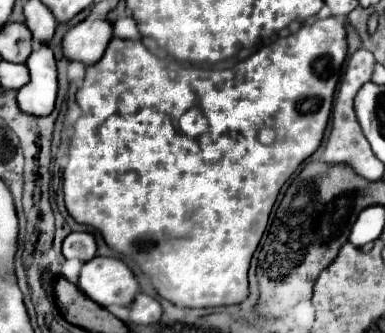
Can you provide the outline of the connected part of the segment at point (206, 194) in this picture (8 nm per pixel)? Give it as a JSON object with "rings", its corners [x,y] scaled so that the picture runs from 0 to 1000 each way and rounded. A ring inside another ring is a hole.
{"rings":[[[834,57],[834,63],[792,69],[771,99],[683,135],[636,183],[579,213],[512,207],[512,201],[481,207],[449,183],[413,177],[366,123],[288,117],[262,183],[226,201],[221,249],[205,267],[210,297],[205,297],[205,273],[195,285],[216,345],[190,375],[190,411],[179,429],[179,489],[164,514],[164,580],[169,580],[169,622],[179,646],[200,670],[247,682],[268,706],[283,748],[314,766],[345,772],[361,790],[366,814],[392,838],[408,886],[444,904],[449,916],[574,922],[574,916],[610,916],[636,904],[647,886],[647,844],[642,844],[647,784],[657,754],[673,736],[673,718],[683,712],[683,694],[699,664],[699,634],[709,628],[735,550],[771,514],[771,502],[797,471],[808,471],[823,453],[823,441],[839,423],[839,399],[855,369],[865,285],[881,249],[896,165],[901,165],[896,57]]]}

